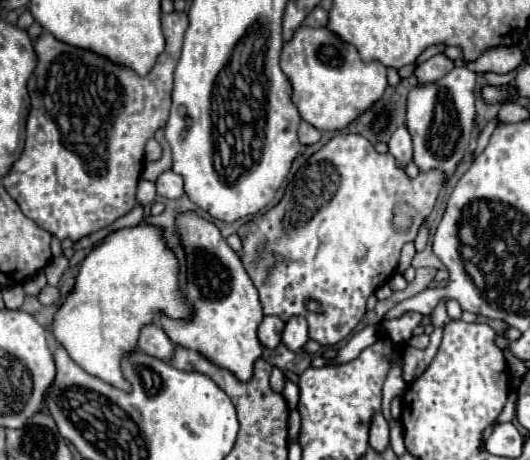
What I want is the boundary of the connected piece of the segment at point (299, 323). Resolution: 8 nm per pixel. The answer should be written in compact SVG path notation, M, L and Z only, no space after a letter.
M295 316L293 320L289 320L289 322L285 324L283 344L285 344L291 352L295 352L295 354L303 354L307 342L309 342L307 320L305 320L303 316Z

